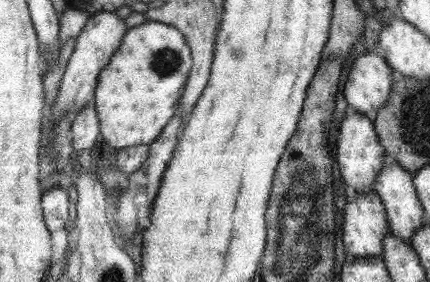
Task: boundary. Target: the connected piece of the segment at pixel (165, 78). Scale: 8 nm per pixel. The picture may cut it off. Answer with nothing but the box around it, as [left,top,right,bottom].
[93,21,192,151]

